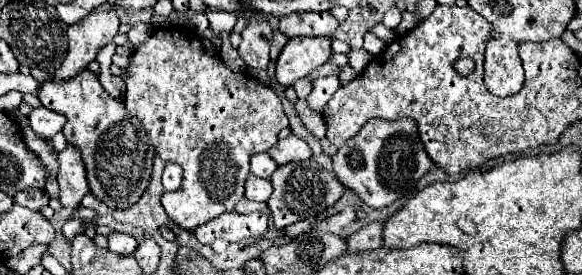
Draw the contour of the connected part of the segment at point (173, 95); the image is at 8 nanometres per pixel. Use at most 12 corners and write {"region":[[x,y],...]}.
{"region":[[156,29],[124,105],[184,169],[162,195],[194,231],[234,211],[250,157],[288,127],[280,97]]}

